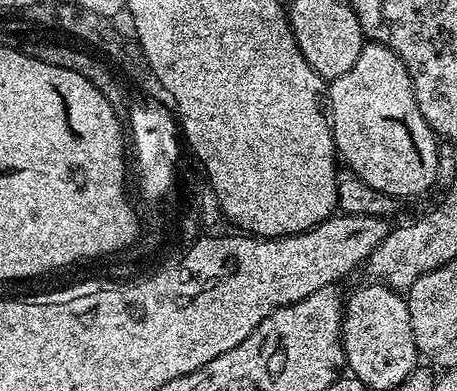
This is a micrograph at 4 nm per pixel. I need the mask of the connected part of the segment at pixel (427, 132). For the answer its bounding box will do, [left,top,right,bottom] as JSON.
[328,41,439,199]

